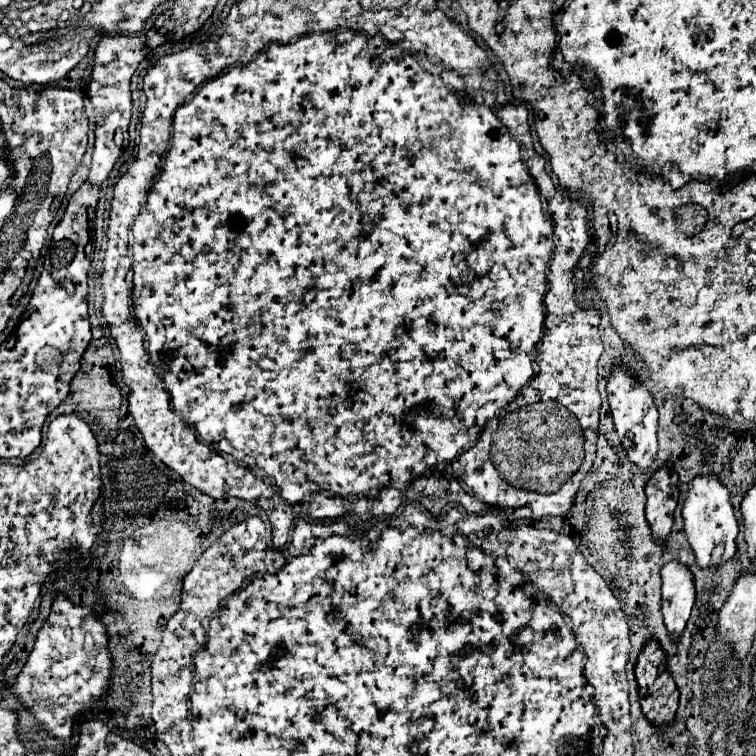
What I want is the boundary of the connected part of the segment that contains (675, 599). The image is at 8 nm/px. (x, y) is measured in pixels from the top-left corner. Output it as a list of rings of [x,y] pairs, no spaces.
[[[669,561],[661,567],[663,579],[663,617],[671,637],[677,639],[685,629],[691,607],[695,603],[695,581],[687,565]]]

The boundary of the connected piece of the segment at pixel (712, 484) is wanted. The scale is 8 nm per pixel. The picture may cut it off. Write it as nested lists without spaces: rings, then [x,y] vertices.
[[[699,475],[689,481],[689,491],[683,503],[683,519],[685,533],[695,551],[699,567],[703,569],[719,567],[721,563],[735,555],[737,551],[735,537],[739,533],[739,527],[729,501],[729,489],[715,475]]]

